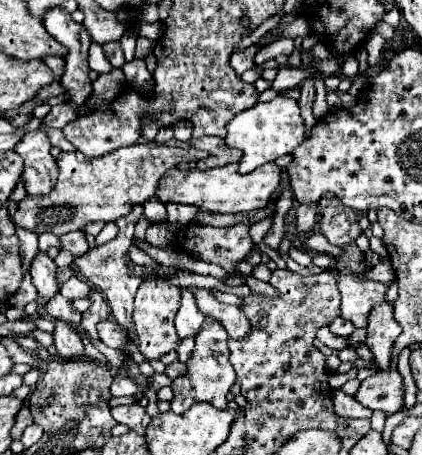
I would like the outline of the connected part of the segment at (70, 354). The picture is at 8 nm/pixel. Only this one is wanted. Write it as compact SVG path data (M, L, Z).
M61 321L55 323L53 339L55 339L55 347L57 347L59 355L61 355L65 361L75 361L75 359L81 359L81 357L83 357L81 337L79 337L79 333L77 333L75 329L71 329L67 323L61 323Z

